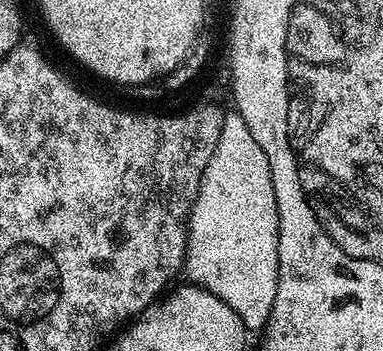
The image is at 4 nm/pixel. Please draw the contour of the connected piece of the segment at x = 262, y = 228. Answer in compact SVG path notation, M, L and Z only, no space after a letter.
M237 111L223 116L220 139L188 218L184 277L224 299L248 331L265 330L276 303L278 212L268 159Z

